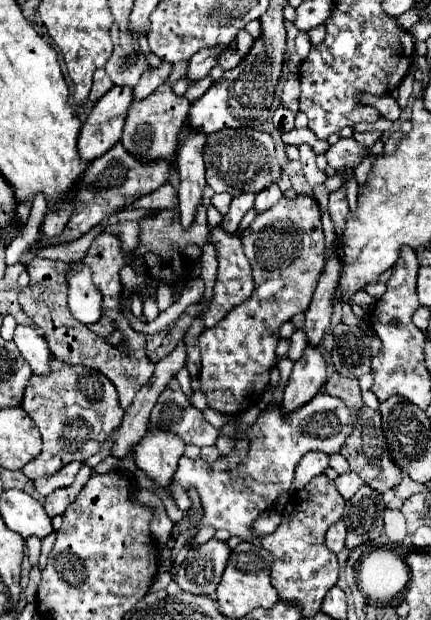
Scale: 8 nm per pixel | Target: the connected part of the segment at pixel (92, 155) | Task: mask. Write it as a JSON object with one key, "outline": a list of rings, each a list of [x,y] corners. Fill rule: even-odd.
{"outline":[[[115,86],[95,104],[79,134],[79,156],[83,160],[91,162],[103,156],[121,140],[131,102],[133,88]]]}

